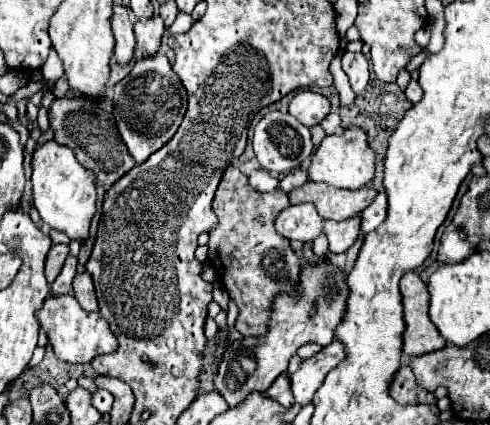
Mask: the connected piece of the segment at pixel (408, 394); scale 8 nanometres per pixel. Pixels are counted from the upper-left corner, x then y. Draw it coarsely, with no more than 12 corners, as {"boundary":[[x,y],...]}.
{"boundary":[[404,364],[390,384],[390,396],[400,404],[434,404],[432,392],[416,384]]}

